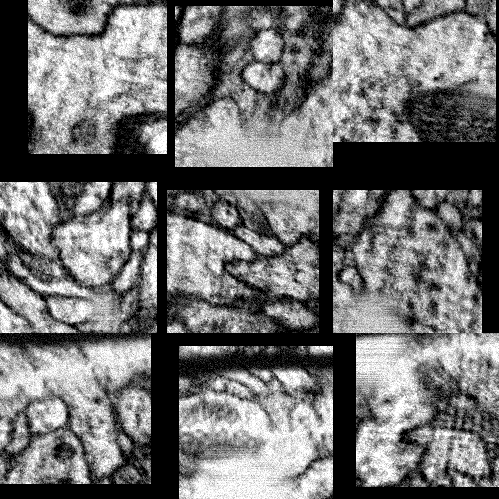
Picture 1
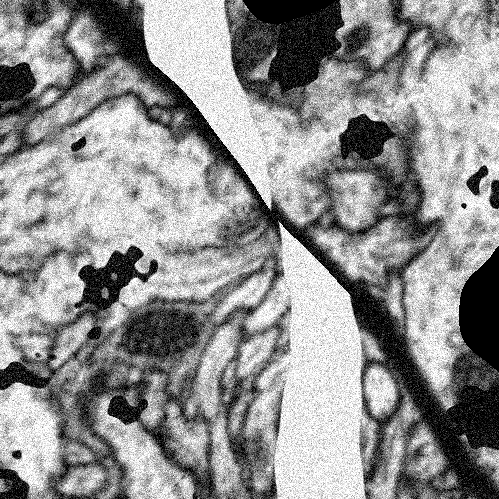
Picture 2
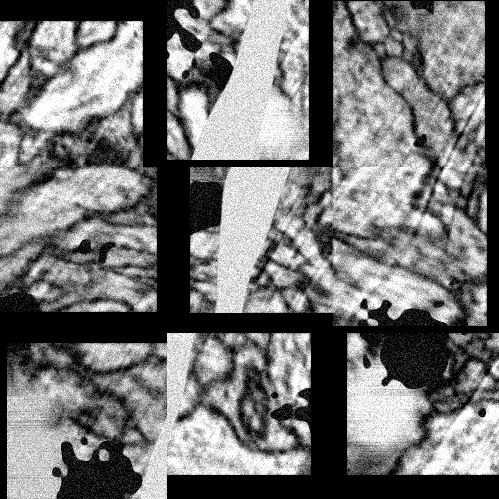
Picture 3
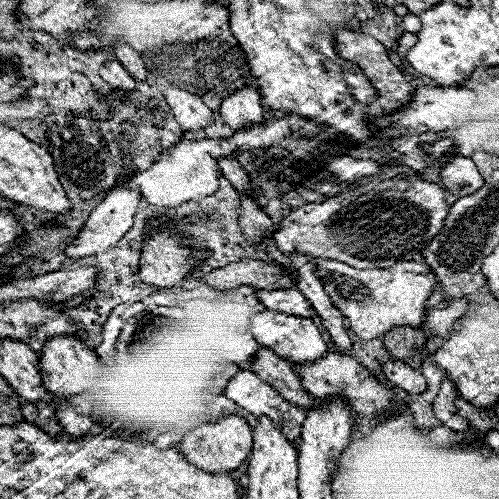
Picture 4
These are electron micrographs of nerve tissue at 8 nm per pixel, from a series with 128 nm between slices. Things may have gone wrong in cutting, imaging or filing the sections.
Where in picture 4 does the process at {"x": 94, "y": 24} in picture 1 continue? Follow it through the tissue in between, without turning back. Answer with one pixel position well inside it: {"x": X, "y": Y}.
{"x": 215, "y": 447}

